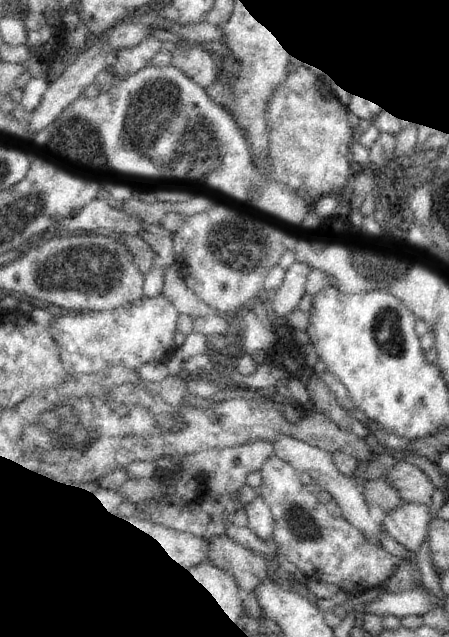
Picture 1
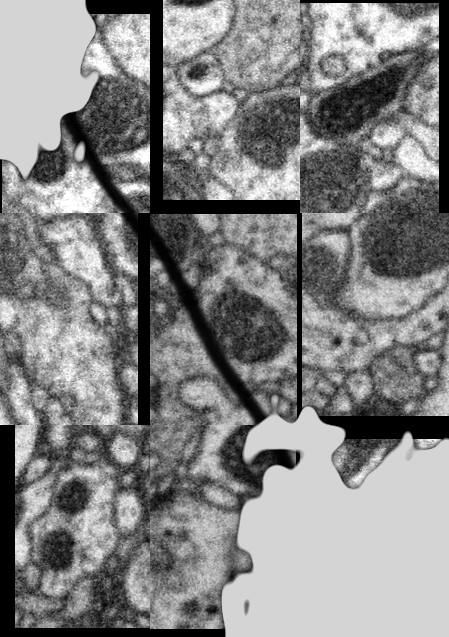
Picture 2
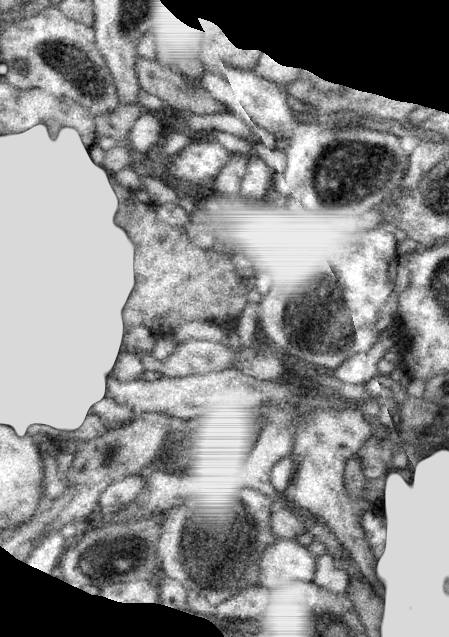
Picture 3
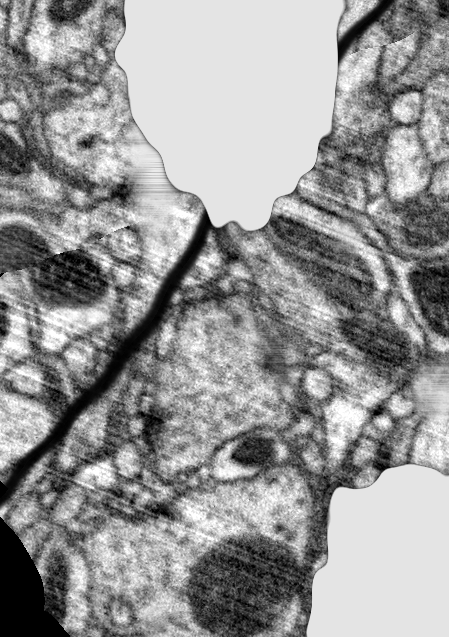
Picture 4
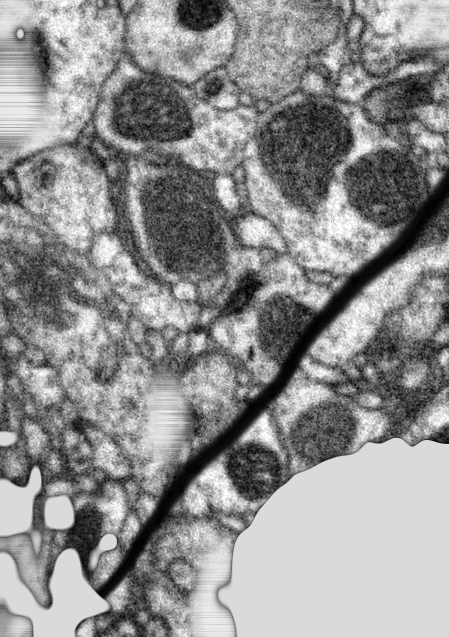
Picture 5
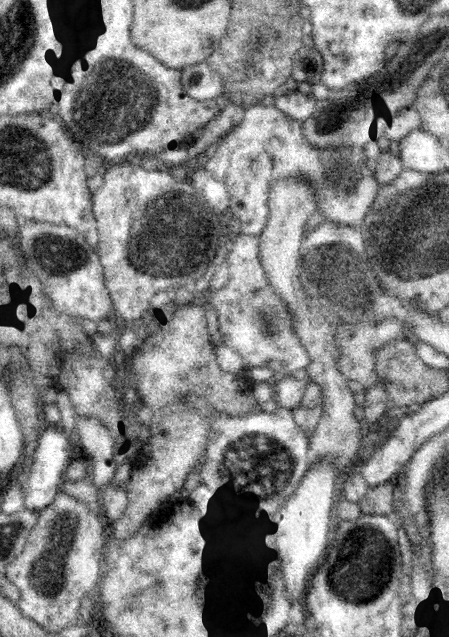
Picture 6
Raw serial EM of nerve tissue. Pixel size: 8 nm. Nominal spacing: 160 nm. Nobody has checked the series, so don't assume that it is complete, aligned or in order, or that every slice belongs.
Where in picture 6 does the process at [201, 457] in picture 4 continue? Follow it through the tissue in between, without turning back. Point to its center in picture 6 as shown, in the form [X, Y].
[177, 359]

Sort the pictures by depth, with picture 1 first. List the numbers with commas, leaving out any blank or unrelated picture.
1, 5, 2, 6, 3, 4

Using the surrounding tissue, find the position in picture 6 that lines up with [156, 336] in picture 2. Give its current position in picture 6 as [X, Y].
[148, 345]

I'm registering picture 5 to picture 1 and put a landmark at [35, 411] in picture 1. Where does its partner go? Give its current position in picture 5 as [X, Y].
[38, 240]

